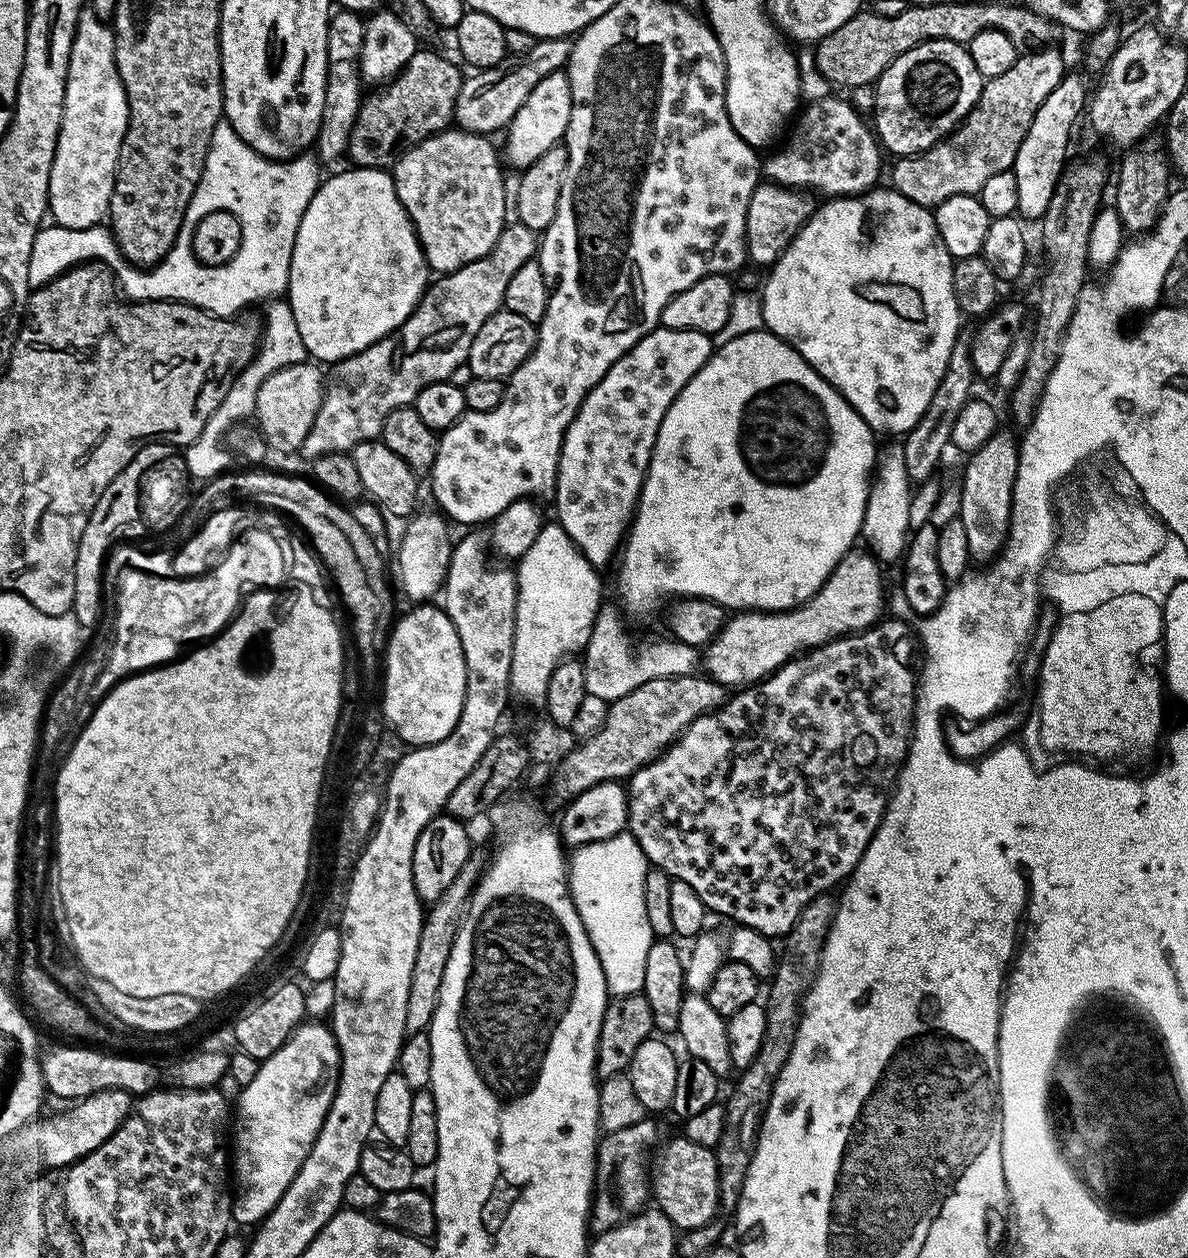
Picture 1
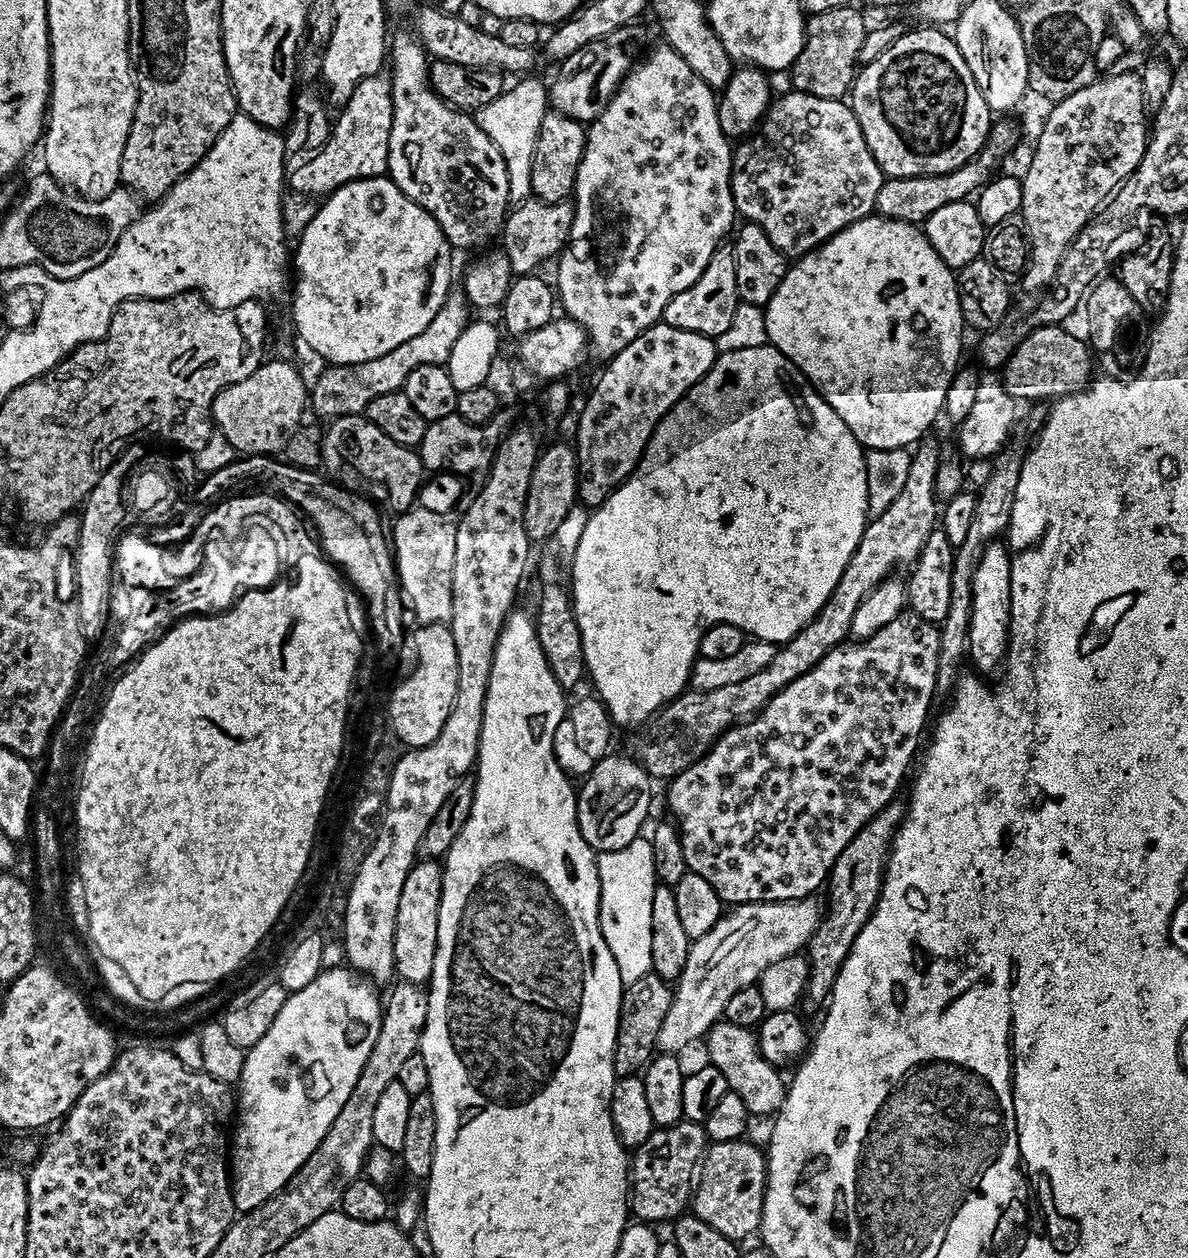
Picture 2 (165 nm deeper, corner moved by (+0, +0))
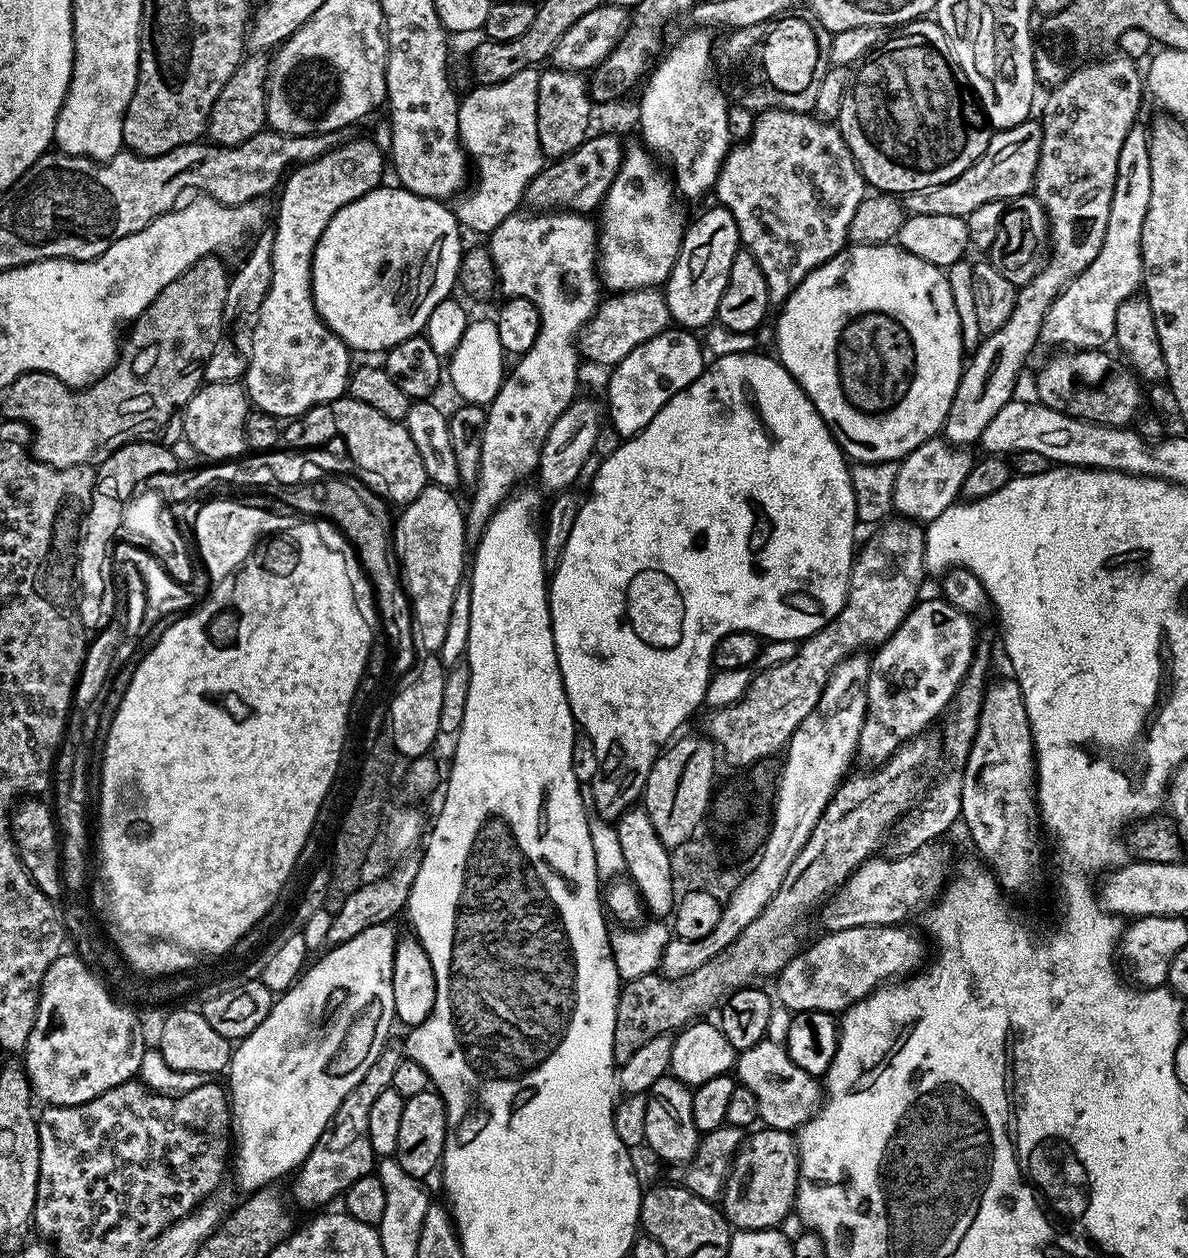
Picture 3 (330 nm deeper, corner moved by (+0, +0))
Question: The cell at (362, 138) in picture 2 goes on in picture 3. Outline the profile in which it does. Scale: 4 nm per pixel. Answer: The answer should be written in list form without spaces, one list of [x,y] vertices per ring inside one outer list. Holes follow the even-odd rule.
[[[371,139],[352,140],[349,144],[326,153],[325,156],[323,153],[317,155],[315,160],[301,163],[283,181],[282,191],[279,193],[280,213],[276,216],[272,243],[272,281],[260,307],[258,323],[255,325],[257,328],[252,332],[252,352],[250,351],[248,356],[248,371],[242,377],[248,399],[259,411],[271,418],[300,418],[312,407],[318,407],[320,404],[331,405],[332,401],[339,400],[348,391],[350,349],[328,329],[316,313],[316,304],[312,301],[312,255],[326,226],[330,226],[330,218],[334,218],[334,214],[338,214],[342,206],[381,187],[384,164],[386,168],[385,153],[380,152]]]

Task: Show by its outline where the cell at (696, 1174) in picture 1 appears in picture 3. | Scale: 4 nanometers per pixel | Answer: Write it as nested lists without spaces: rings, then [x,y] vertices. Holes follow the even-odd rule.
[[[767,1126],[761,1129],[761,1132],[753,1131],[736,1153],[722,1193],[725,1220],[733,1229],[746,1232],[780,1226],[788,1212],[790,1216],[793,1211],[796,1185],[800,1183],[800,1157],[793,1133]]]

